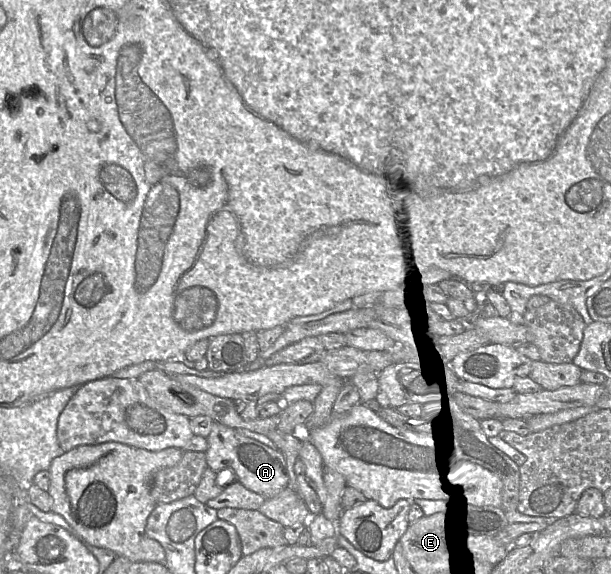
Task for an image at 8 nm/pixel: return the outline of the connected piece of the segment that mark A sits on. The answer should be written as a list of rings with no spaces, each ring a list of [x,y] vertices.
[[[216,421],[206,439],[208,447],[205,455],[210,469],[214,471],[231,469],[236,474],[238,482],[265,499],[272,498],[287,488],[286,460],[279,449],[272,449],[255,439],[241,435],[236,429]]]

